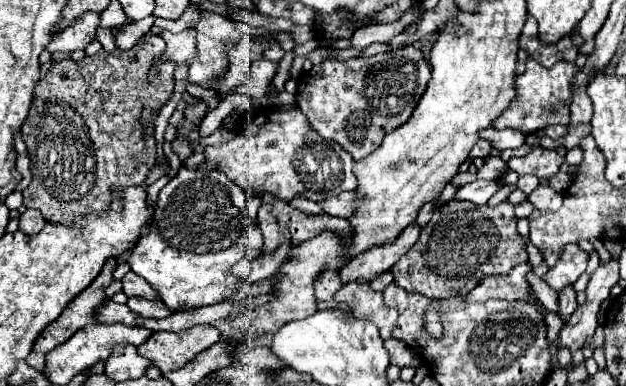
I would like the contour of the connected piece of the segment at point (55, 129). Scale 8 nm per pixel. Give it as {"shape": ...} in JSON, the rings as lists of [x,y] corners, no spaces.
{"shape":[[[149,35],[149,43],[135,45],[123,53],[123,57],[99,51],[79,61],[63,59],[51,65],[47,75],[37,83],[29,117],[21,127],[21,137],[27,145],[33,173],[31,185],[23,191],[23,203],[27,207],[39,209],[51,223],[67,223],[69,227],[75,227],[77,217],[87,217],[87,213],[103,213],[113,199],[121,199],[123,189],[141,185],[147,179],[157,161],[154,127],[151,122],[147,127],[141,125],[139,119],[145,107],[160,109],[162,102],[168,101],[175,82],[175,65],[165,63],[157,69],[159,75],[155,85],[147,83],[147,73],[153,69],[153,59],[163,51],[165,41],[159,35]]]}

